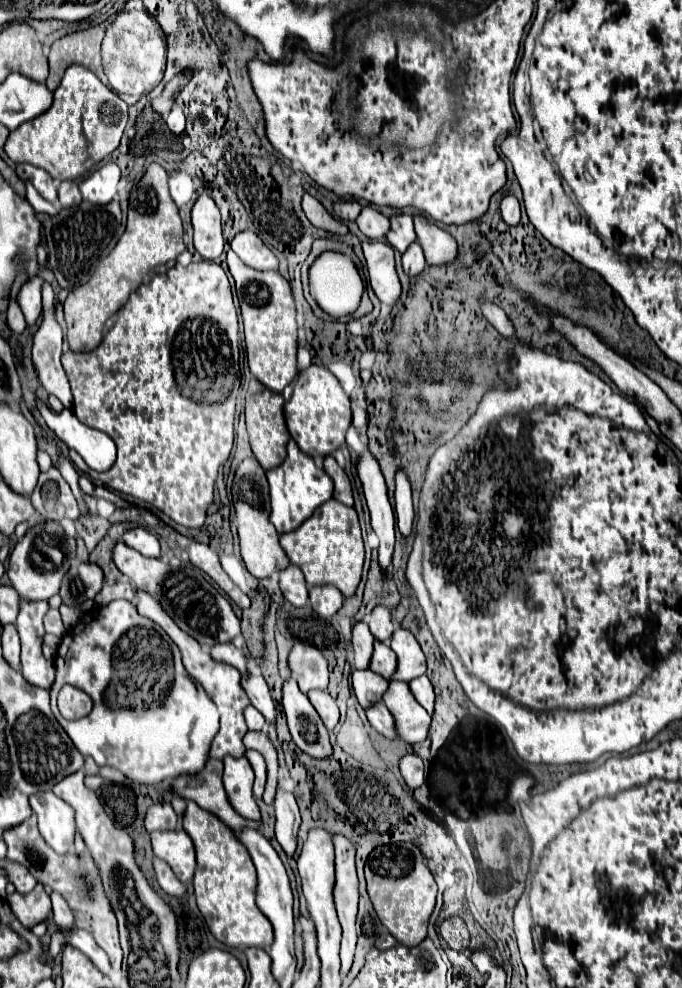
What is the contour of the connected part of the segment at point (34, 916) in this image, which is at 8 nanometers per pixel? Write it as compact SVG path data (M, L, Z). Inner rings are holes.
M37 884L27 894L13 892L11 896L7 895L6 901L17 919L27 928L45 922L51 914L51 900L43 884Z

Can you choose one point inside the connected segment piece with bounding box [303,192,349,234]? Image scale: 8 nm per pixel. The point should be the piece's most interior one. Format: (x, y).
(318, 216)

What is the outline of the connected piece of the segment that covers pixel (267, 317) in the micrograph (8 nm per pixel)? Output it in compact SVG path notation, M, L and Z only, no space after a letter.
M233 250L227 252L227 266L235 278L241 304L249 370L269 390L281 392L297 376L297 320L291 286L279 272L261 272L245 266Z

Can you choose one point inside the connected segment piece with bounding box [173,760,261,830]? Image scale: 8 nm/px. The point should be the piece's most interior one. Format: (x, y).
(206, 788)

